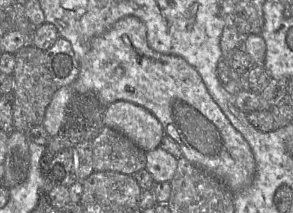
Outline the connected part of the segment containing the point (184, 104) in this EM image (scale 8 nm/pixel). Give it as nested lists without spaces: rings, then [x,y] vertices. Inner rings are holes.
[[[138,17],[121,18],[105,33],[91,40],[89,51],[79,61],[77,79],[71,85],[58,88],[46,109],[42,126],[50,137],[59,132],[74,92],[93,92],[105,106],[116,101],[128,101],[144,107],[158,119],[164,133],[178,144],[183,157],[219,178],[233,193],[247,188],[255,177],[256,162],[249,144],[212,99],[198,72],[182,57],[151,49],[146,26]]]

